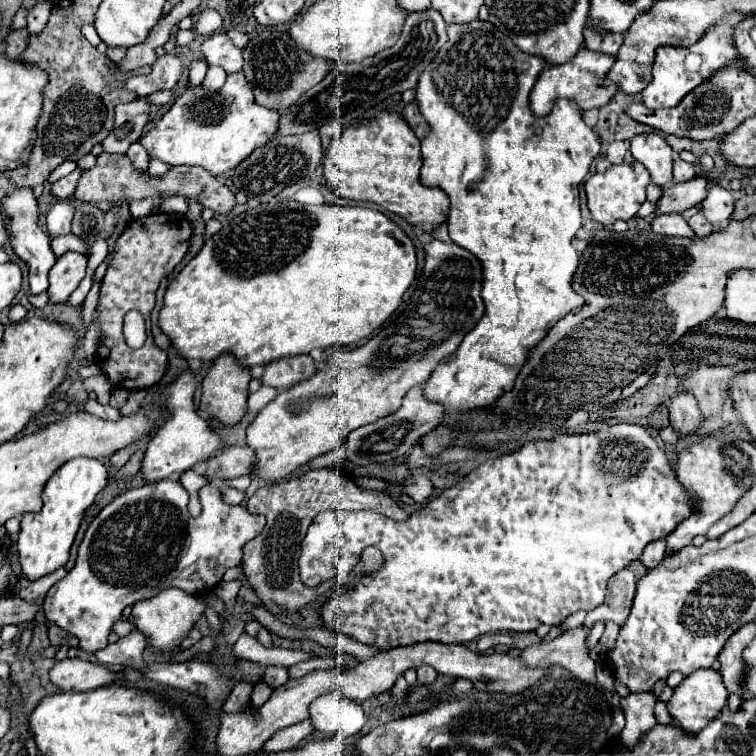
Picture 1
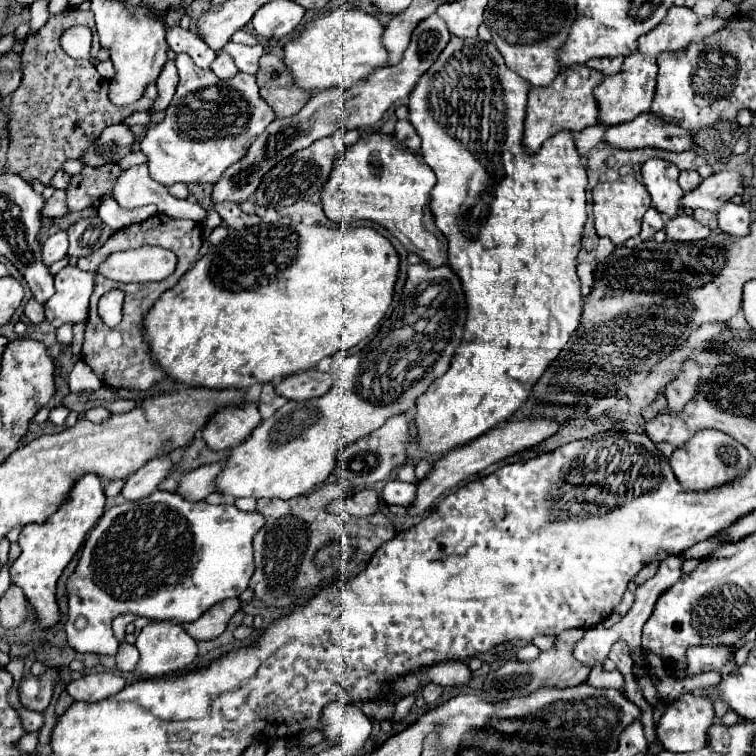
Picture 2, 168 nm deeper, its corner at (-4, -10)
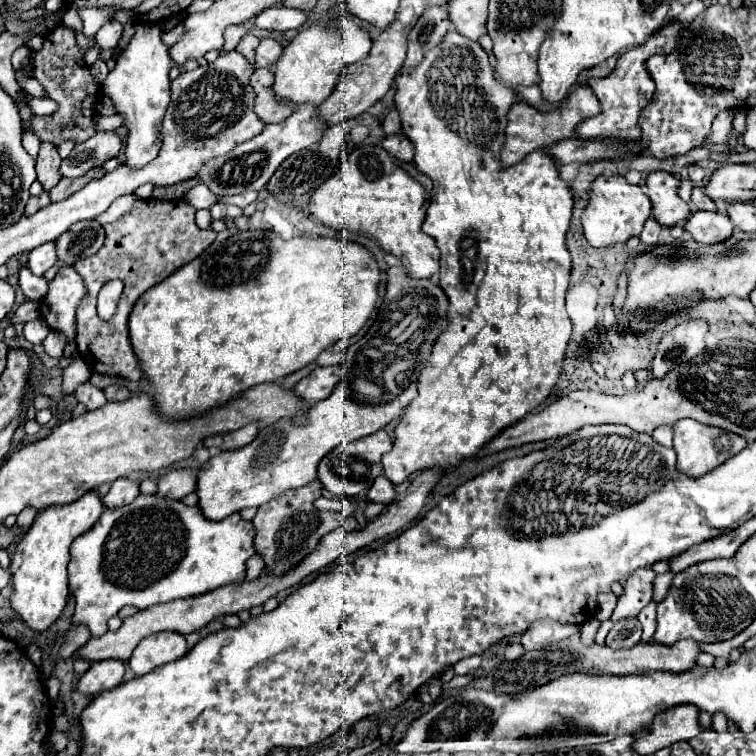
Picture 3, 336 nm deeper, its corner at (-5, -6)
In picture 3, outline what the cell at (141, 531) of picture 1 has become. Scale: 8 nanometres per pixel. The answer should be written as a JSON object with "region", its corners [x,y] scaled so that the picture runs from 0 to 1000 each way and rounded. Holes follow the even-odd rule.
{"region":[[[204,653],[198,656],[183,656],[175,667],[169,669],[161,669],[156,675],[138,675],[135,683],[130,685],[130,690],[122,696],[122,701],[116,701],[114,706],[103,709],[98,717],[95,717],[95,725],[93,725],[93,733],[95,733],[95,741],[90,746],[90,772],[93,772],[93,786],[98,788],[101,794],[101,810],[98,810],[98,817],[95,823],[98,825],[114,825],[119,831],[119,839],[122,841],[135,841],[143,836],[143,817],[156,812],[161,802],[180,802],[185,807],[190,804],[198,804],[204,799],[214,799],[214,796],[228,796],[233,791],[251,791],[251,788],[262,788],[262,786],[270,786],[270,783],[278,783],[278,780],[286,780],[291,775],[299,775],[304,770],[320,770],[325,765],[325,741],[339,730],[336,728],[336,709],[339,709],[339,701],[333,696],[333,690],[325,690],[317,685],[317,680],[304,680],[302,685],[291,688],[291,690],[278,690],[267,683],[265,672],[257,669],[246,669],[235,661],[222,661],[222,659],[209,659]]]}

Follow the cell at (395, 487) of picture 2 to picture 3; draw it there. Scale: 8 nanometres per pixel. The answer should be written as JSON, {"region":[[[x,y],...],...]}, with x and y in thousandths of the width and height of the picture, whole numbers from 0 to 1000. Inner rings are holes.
{"region":[[[500,630],[495,635],[495,640],[489,643],[489,648],[484,651],[487,664],[503,664],[503,667],[516,667],[521,656],[524,656],[521,640],[513,638],[513,632],[508,632],[508,630]]]}

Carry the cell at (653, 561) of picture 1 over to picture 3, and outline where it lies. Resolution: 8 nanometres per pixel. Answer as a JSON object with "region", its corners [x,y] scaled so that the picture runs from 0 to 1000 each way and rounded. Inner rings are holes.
{"region":[[[847,751],[831,762],[831,767],[825,770],[825,783],[817,791],[817,799],[807,815],[810,823],[817,823],[820,817],[828,815],[839,815],[862,794],[865,762],[868,759],[860,751]]]}

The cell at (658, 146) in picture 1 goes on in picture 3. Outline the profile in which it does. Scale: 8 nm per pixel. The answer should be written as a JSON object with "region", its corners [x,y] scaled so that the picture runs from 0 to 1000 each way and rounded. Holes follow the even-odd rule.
{"region":[[[860,228],[854,235],[854,257],[862,267],[862,286],[873,299],[889,302],[913,286],[910,270],[897,259],[899,238],[884,228]]]}

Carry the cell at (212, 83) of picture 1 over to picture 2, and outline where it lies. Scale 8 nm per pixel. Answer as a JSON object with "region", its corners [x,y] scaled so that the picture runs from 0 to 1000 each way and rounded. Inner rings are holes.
{"region":[[[290,71],[284,77],[284,82],[279,85],[279,93],[284,95],[284,101],[290,103],[308,103],[313,98],[313,90],[308,87],[308,79],[300,71]]]}

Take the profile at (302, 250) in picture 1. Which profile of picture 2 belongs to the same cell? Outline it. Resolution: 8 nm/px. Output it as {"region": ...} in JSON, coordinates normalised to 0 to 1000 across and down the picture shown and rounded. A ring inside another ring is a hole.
{"region":[[[372,288],[366,296],[351,296],[343,294],[337,299],[321,302],[321,304],[303,304],[303,312],[287,323],[279,325],[276,333],[253,354],[242,368],[221,384],[210,399],[202,402],[202,407],[194,415],[194,431],[192,444],[200,455],[200,466],[205,479],[234,505],[250,508],[250,511],[274,511],[274,513],[327,513],[335,508],[351,508],[361,505],[364,500],[377,500],[390,492],[403,492],[409,487],[417,487],[417,481],[438,471],[448,463],[462,463],[472,458],[478,450],[483,450],[509,421],[517,399],[522,376],[528,368],[528,336],[520,328],[520,323],[504,312],[496,302],[488,299],[467,299],[467,302],[435,302],[425,296],[403,299],[398,294],[385,294],[385,288]]]}

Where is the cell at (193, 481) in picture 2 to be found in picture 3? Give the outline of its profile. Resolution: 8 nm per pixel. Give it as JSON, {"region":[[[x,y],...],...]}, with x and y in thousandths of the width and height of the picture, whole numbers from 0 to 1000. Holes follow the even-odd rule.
{"region":[[[225,622],[214,632],[209,632],[206,656],[238,661],[257,648],[259,648],[259,624],[257,622]]]}

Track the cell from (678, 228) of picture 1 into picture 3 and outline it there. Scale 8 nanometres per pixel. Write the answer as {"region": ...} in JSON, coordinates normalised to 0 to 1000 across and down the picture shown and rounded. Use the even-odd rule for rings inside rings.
{"region":[[[918,280],[905,294],[905,302],[926,323],[960,320],[971,310],[966,288],[950,280]]]}

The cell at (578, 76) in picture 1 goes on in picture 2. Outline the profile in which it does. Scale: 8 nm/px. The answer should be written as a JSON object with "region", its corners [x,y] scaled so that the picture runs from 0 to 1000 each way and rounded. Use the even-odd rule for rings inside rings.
{"region":[[[759,85],[747,93],[721,116],[705,116],[700,122],[700,135],[697,135],[697,153],[694,153],[694,177],[692,177],[692,190],[700,201],[710,201],[713,193],[737,177],[739,172],[755,172],[766,175],[774,167],[790,164],[787,156],[792,156],[792,146],[787,146],[787,127],[784,116],[792,114],[798,98],[792,93],[782,93],[774,85]]]}

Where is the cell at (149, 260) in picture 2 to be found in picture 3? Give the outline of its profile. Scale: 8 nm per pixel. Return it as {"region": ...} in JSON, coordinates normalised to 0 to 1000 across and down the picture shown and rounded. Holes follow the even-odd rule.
{"region":[[[82,352],[66,373],[66,384],[53,402],[53,418],[69,437],[87,442],[90,450],[101,444],[101,405],[111,392],[111,370],[98,352]]]}

